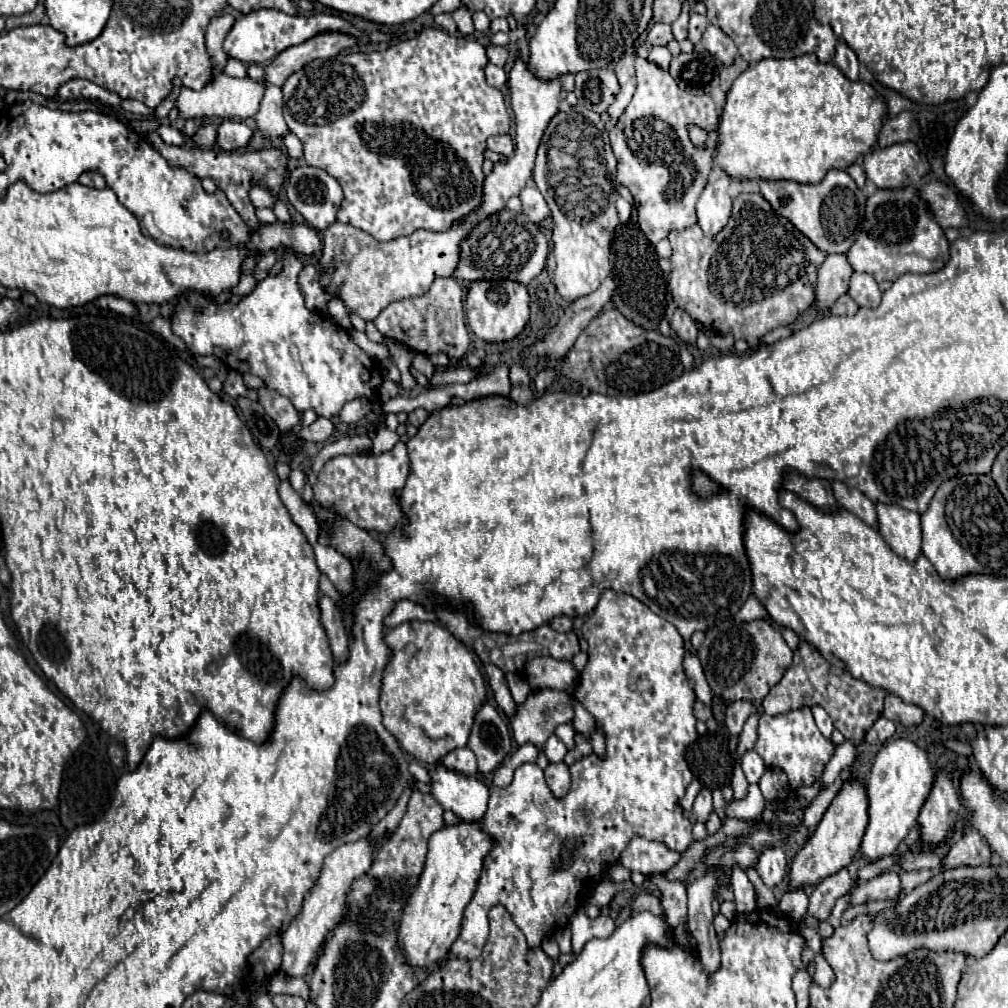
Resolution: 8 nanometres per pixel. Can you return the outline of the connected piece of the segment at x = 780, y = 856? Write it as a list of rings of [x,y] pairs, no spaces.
[[[774,847],[774,849],[764,851],[760,855],[756,871],[768,887],[778,885],[786,875],[786,855],[784,855],[782,847]]]

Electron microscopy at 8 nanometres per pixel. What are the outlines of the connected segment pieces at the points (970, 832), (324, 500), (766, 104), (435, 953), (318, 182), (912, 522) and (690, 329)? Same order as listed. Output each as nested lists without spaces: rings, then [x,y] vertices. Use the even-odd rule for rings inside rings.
[[[966,827],[960,841],[956,841],[946,857],[942,857],[940,869],[956,869],[956,867],[980,867],[990,865],[992,849],[982,839],[982,835],[974,827]]]
[[[398,441],[394,449],[382,455],[374,453],[338,455],[324,463],[314,483],[314,501],[318,501],[326,509],[334,509],[360,529],[388,535],[394,529],[404,527],[408,523],[400,507],[400,493],[408,477],[410,477],[410,457],[402,441]]]
[[[814,53],[794,57],[794,59],[762,59],[754,67],[746,69],[732,85],[732,89],[726,95],[726,105],[722,109],[722,117],[718,123],[718,147],[716,147],[716,161],[718,165],[730,175],[730,177],[748,177],[748,179],[790,179],[798,183],[818,183],[824,179],[824,175],[830,169],[848,169],[852,163],[858,161],[858,155],[864,155],[872,151],[878,141],[878,129],[882,129],[882,121],[888,113],[888,105],[884,99],[880,99],[870,83],[864,81],[850,81],[836,65],[822,63]]]
[[[460,821],[460,825],[446,825],[430,837],[424,871],[404,905],[398,925],[398,945],[408,965],[432,969],[448,955],[460,933],[464,909],[474,895],[482,861],[490,849],[492,839],[482,833],[480,823]]]
[[[298,165],[298,167],[290,173],[284,189],[286,189],[288,201],[296,207],[296,211],[298,211],[314,229],[326,231],[326,229],[336,221],[336,213],[338,213],[338,209],[340,209],[340,203],[342,203],[344,193],[342,193],[340,183],[338,183],[334,177],[330,177],[326,171],[322,171],[322,169],[318,169],[318,167],[310,167],[310,165]]]
[[[876,503],[878,509],[878,531],[898,557],[916,561],[922,553],[922,527],[920,515],[898,505]]]
[[[676,309],[674,311],[674,317],[670,321],[670,327],[678,335],[678,339],[682,339],[686,343],[692,343],[692,345],[696,343],[696,337],[698,337],[696,321],[684,309]]]

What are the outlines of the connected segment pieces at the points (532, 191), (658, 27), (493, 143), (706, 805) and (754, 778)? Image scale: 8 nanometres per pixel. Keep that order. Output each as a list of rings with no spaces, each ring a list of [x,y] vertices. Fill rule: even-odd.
[[[532,181],[520,191],[520,201],[522,201],[524,215],[534,223],[540,223],[550,215],[550,209],[548,209],[542,193],[538,193],[538,187]]]
[[[650,23],[646,31],[648,45],[668,45],[672,41],[672,27],[666,23]]]
[[[496,135],[496,137],[490,137],[490,139],[488,139],[488,149],[490,149],[490,151],[504,153],[504,155],[510,155],[510,153],[514,153],[512,137],[510,137],[510,135]]]
[[[702,787],[702,791],[696,795],[696,801],[694,801],[694,813],[690,815],[690,821],[696,823],[696,821],[706,821],[708,815],[712,813],[712,791]]]
[[[748,751],[742,757],[742,769],[746,773],[748,783],[758,783],[758,779],[762,777],[762,773],[766,771],[766,765],[762,761],[762,757],[756,751]]]

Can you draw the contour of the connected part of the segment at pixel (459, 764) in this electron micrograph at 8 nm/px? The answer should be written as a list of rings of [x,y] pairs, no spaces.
[[[462,747],[462,749],[454,749],[450,751],[442,763],[452,769],[452,771],[458,771],[458,773],[464,773],[464,775],[476,775],[478,769],[476,769],[476,757],[472,753],[472,749],[468,747]]]

